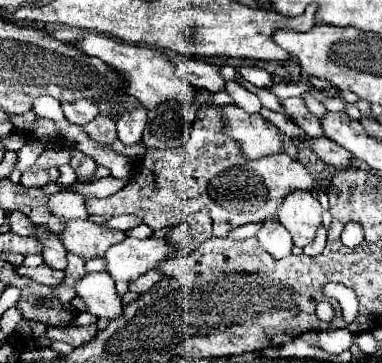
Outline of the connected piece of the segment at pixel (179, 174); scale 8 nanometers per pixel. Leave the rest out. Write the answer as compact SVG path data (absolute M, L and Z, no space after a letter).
M211 101L201 105L203 115L199 111L193 131L183 145L163 151L145 145L143 171L137 169L121 191L105 199L85 197L89 215L111 217L131 213L141 217L151 229L163 229L181 225L189 215L207 207L213 219L213 237L225 237L235 227L271 217L291 189L315 189L315 177L287 153L275 153L255 161L243 157L237 143L223 135L219 107L209 105Z

